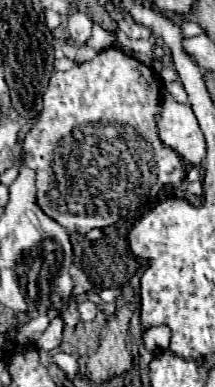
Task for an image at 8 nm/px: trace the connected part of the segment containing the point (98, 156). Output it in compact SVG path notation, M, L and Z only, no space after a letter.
M111 47L99 51L91 61L75 65L69 71L55 71L43 95L43 111L23 141L23 163L37 171L39 207L69 233L77 231L79 235L85 235L95 227L117 223L119 217L129 213L131 207L133 211L139 209L139 205L145 205L163 185L183 181L185 169L181 157L159 139L155 123L159 109L159 79L149 67L125 55L121 49Z

